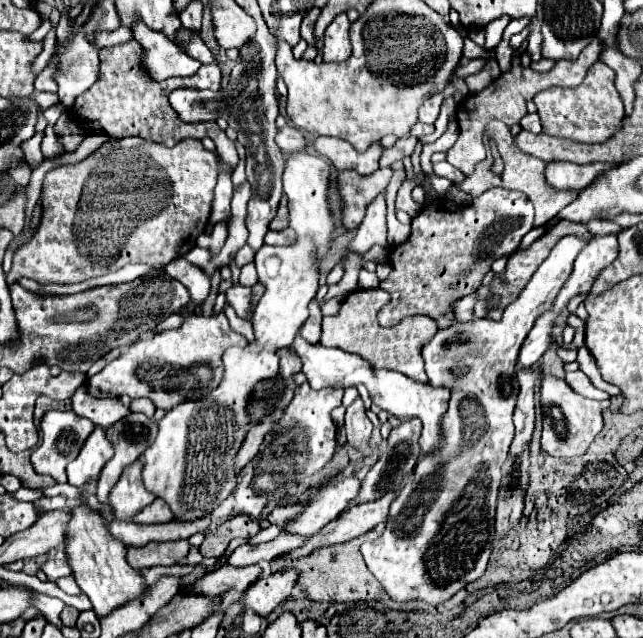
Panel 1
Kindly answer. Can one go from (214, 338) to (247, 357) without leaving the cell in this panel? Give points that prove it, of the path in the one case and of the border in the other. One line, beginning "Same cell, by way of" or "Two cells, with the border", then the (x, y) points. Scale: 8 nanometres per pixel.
Two cells, with the border (205, 396), (213, 391), (213, 389), (219, 387), (223, 380), (225, 374), (225, 366), (222, 360), (224, 352), (229, 347), (246, 347), (250, 342)

